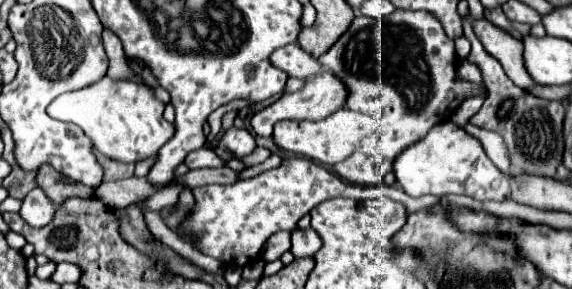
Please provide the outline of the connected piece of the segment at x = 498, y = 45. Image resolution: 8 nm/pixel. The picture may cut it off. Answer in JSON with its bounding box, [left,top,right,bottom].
[474,19,536,91]

